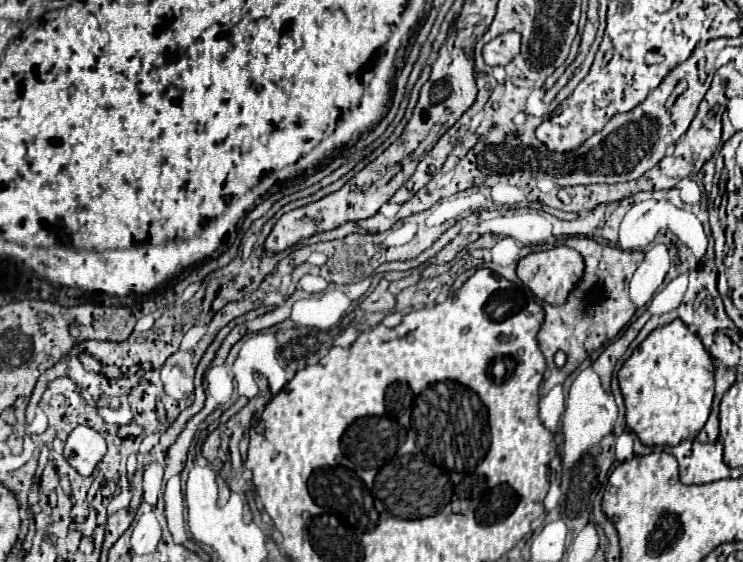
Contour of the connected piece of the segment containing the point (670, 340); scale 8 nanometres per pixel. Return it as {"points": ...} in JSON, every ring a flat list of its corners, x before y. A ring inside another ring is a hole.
{"points":[[677,318,667,326,653,330,629,356,629,360,619,370,619,386,627,406,627,426,639,436,645,446,677,446,683,440,691,440,705,426,711,400,714,398,714,366,709,352,703,348,703,342,697,334,689,332,689,328]]}

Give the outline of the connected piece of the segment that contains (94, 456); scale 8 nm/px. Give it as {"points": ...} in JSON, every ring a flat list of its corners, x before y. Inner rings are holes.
{"points":[[77,426,65,442,65,458,81,476,89,476,105,452,103,436,89,426]]}

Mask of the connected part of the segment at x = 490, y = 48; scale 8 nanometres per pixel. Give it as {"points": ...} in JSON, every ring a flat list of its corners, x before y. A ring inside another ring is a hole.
{"points":[[501,34,483,46,483,60,489,66,505,66,519,54,519,46,521,46,519,34]]}

